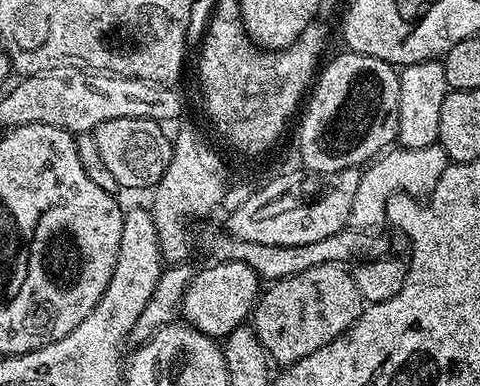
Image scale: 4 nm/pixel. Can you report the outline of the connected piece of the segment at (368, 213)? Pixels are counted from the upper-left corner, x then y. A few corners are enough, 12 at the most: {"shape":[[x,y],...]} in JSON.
{"shape":[[398,146],[361,171],[348,226],[386,226],[393,195],[427,197],[451,160]]}

